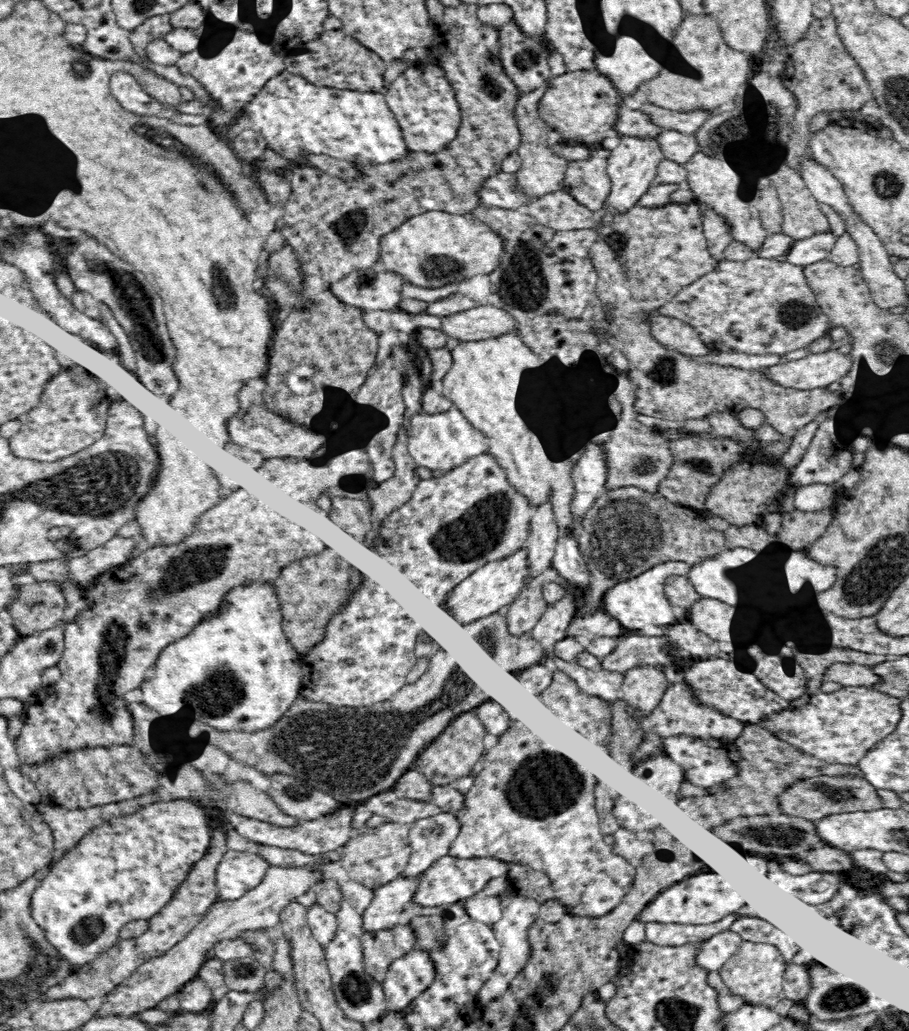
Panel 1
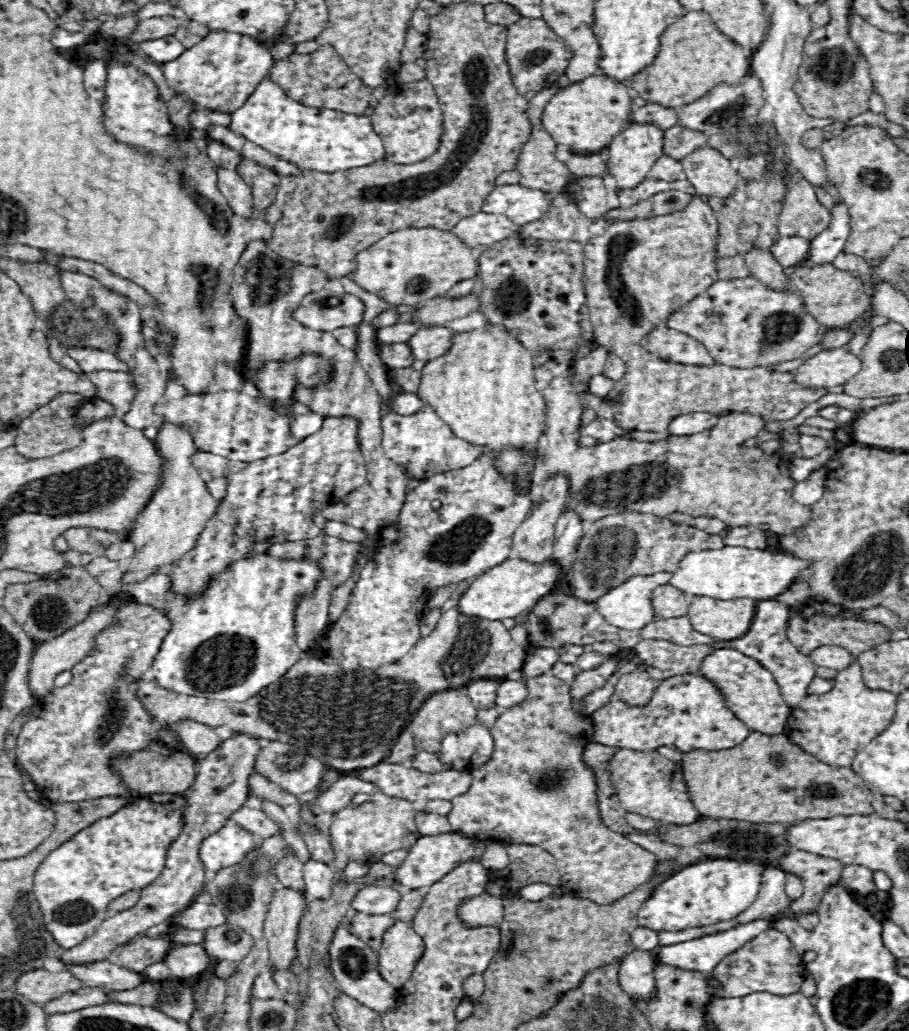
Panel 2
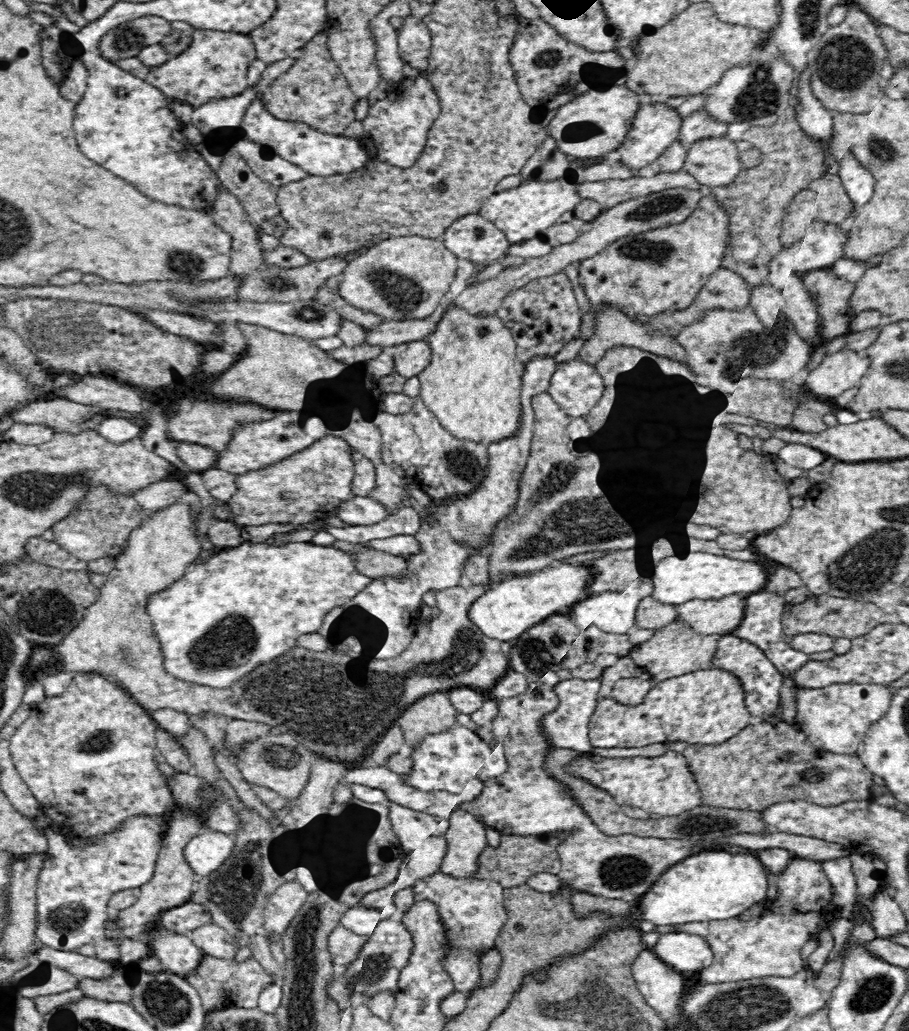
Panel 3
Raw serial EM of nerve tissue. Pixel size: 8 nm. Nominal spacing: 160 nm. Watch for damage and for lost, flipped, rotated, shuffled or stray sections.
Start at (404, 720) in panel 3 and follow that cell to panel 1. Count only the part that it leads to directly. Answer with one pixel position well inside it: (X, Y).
(454, 755)

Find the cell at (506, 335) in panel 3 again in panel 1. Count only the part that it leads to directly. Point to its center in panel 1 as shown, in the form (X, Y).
(501, 386)

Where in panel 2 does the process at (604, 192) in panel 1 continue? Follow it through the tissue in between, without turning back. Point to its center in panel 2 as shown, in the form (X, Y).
(588, 193)

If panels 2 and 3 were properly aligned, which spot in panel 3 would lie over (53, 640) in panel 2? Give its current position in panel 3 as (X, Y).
(50, 642)

